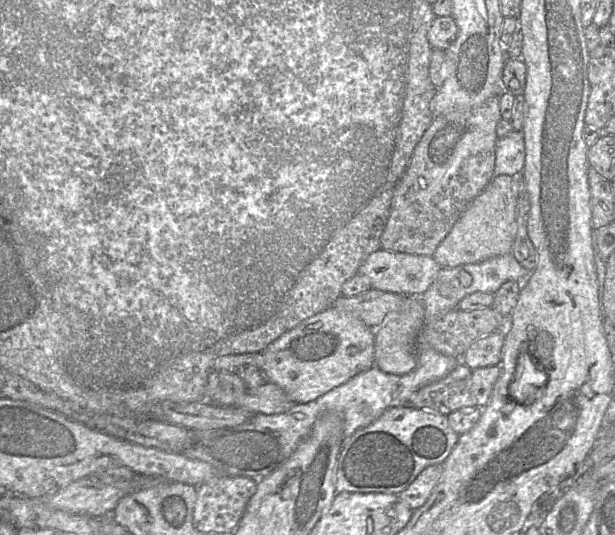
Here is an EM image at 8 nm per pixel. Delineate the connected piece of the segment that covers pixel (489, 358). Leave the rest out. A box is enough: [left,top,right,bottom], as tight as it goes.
[461,329,504,370]

